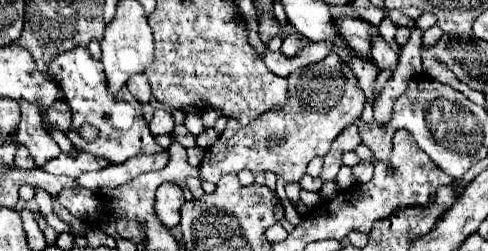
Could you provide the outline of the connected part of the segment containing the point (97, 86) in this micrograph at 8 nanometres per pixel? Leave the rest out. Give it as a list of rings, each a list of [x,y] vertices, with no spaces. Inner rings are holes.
[[[77,47],[69,53],[61,53],[49,63],[49,75],[55,79],[57,87],[61,87],[65,101],[71,107],[71,127],[67,129],[69,141],[85,153],[93,153],[97,157],[105,157],[111,163],[125,163],[127,159],[135,155],[151,155],[151,153],[161,153],[161,145],[155,141],[151,135],[145,119],[143,119],[143,105],[129,93],[129,89],[121,89],[117,97],[107,91],[105,85],[105,73],[101,69],[101,63],[91,57],[87,47]],[[81,123],[91,123],[95,125],[101,133],[99,139],[93,143],[83,141],[77,135],[77,127]]]

